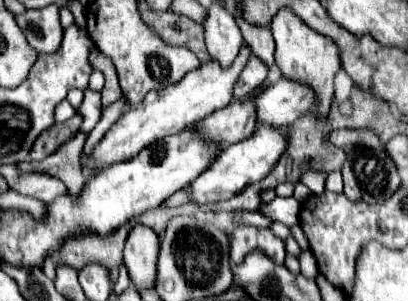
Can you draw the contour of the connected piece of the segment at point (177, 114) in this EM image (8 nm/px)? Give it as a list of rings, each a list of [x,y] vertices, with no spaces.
[[[243,44],[239,58],[235,58],[235,62],[231,66],[221,68],[219,62],[211,60],[211,62],[201,64],[199,68],[187,72],[183,76],[183,80],[179,80],[163,90],[149,92],[141,104],[131,106],[109,128],[109,132],[103,136],[103,140],[95,146],[87,168],[109,166],[109,164],[133,158],[139,150],[147,148],[155,140],[163,140],[169,134],[177,134],[181,128],[195,124],[195,122],[199,122],[199,118],[207,118],[207,114],[213,114],[215,110],[221,110],[223,106],[227,106],[233,98],[233,86],[235,86],[241,70],[245,68],[249,56],[251,56],[251,50],[247,44]]]

